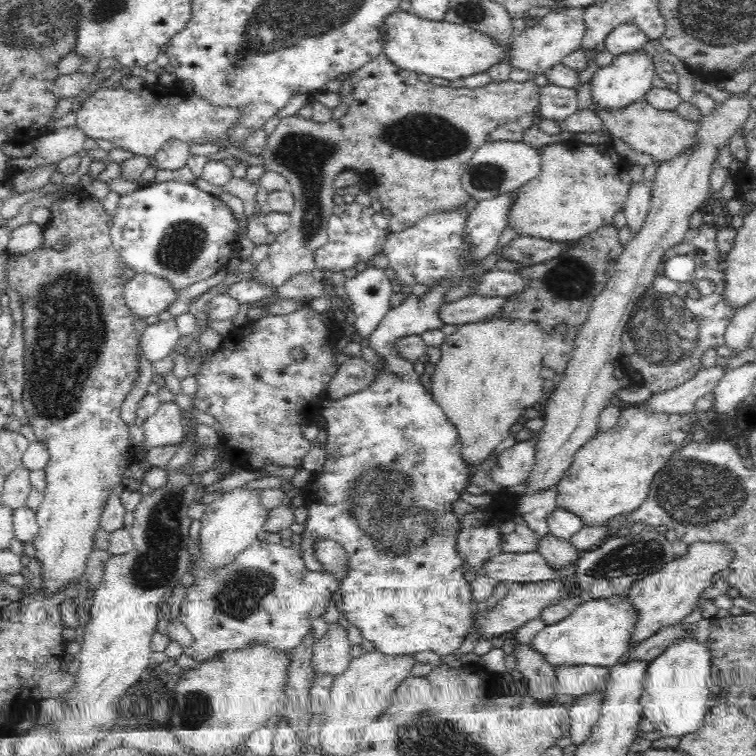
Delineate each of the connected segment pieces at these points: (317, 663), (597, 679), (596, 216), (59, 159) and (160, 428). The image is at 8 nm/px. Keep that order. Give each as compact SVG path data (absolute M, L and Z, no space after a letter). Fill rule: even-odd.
M330 622L324 636L314 644L312 669L336 678L348 668L354 650L349 631L339 622Z
M553 666L558 694L568 694L578 698L600 690L608 669L596 666Z
M580 137L574 139L572 144L552 143L538 150L542 160L540 175L516 191L512 206L507 211L508 228L514 230L518 236L570 243L601 226L614 223L614 215L623 210L628 188L633 181L628 175L632 164L623 157L622 152L618 152L618 148L610 140L606 140L605 144L593 145Z
M78 125L53 130L34 140L37 147L35 158L41 165L62 165L64 158L68 159L68 156L82 154L85 151L84 143L88 138Z
M174 401L162 402L155 414L149 416L143 424L144 444L154 450L166 445L178 444L185 434L182 414L180 406Z

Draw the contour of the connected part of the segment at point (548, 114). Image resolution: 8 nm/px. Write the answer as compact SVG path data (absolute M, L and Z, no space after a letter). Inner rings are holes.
M551 83L540 88L538 114L554 122L564 120L580 110L578 91Z

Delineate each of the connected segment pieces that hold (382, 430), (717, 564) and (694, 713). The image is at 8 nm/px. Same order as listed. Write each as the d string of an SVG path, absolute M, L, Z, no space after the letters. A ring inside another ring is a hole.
M446 278L443 281L430 285L427 292L422 296L408 293L403 303L396 308L391 308L380 321L380 324L372 332L372 336L368 338L368 341L370 341L370 347L380 355L382 363L386 365L386 368L384 368L386 372L374 368L378 373L377 379L369 387L345 396L336 402L328 398L324 400L322 415L324 415L328 424L325 450L328 458L325 460L324 470L316 473L316 476L304 487L302 504L308 509L309 519L305 523L305 531L301 534L303 541L301 542L300 554L306 563L306 567L314 572L322 572L324 570L324 563L316 559L316 544L320 540L333 540L343 548L347 571L337 582L337 589L333 593L338 610L340 613L348 616L350 624L356 625L362 631L364 640L370 640L376 645L378 652L388 654L389 656L396 656L396 654L416 655L425 651L431 651L438 654L443 660L452 658L452 655L461 648L466 636L471 632L469 629L473 628L473 624L475 624L483 607L483 603L479 603L474 599L470 584L463 577L465 573L464 564L457 551L459 522L450 506L452 501L458 499L458 493L464 492L466 486L468 486L468 476L470 476L471 471L470 466L466 464L461 455L462 441L460 440L458 429L448 419L443 409L435 403L431 393L425 391L424 386L420 383L420 379L418 379L419 376L414 371L413 364L400 358L393 349L394 340L397 338L421 335L425 330L438 329L444 325L441 320L438 320L436 309L444 303L444 299L448 296L448 291L452 288L452 284L454 284L454 281L451 278Z
M694 541L687 546L685 554L676 555L668 564L654 574L637 580L627 591L633 606L637 609L639 622L633 637L634 646L640 640L657 634L660 629L676 625L695 612L700 596L712 586L712 578L726 570L736 558L736 551L724 541Z
M694 635L678 638L674 645L666 646L664 652L648 663L646 682L639 698L642 714L664 737L683 737L702 726L707 714L706 702L711 693L712 658L707 642L699 642Z

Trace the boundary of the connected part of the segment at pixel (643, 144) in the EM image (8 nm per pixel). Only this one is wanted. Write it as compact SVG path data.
M644 100L620 108L594 105L591 109L613 138L622 139L635 151L652 156L656 164L690 155L699 148L699 124L682 119L675 110L658 110Z

